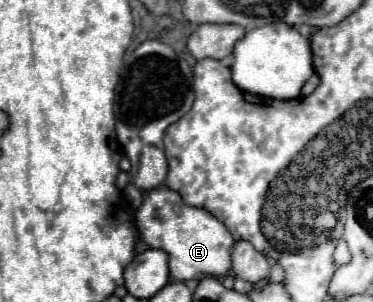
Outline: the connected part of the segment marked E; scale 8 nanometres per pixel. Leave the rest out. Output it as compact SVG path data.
M167 186L143 192L143 204L135 212L135 226L145 244L167 252L169 272L175 280L185 282L195 276L223 276L231 270L231 246L235 240L223 222L203 208L187 206L179 192Z

